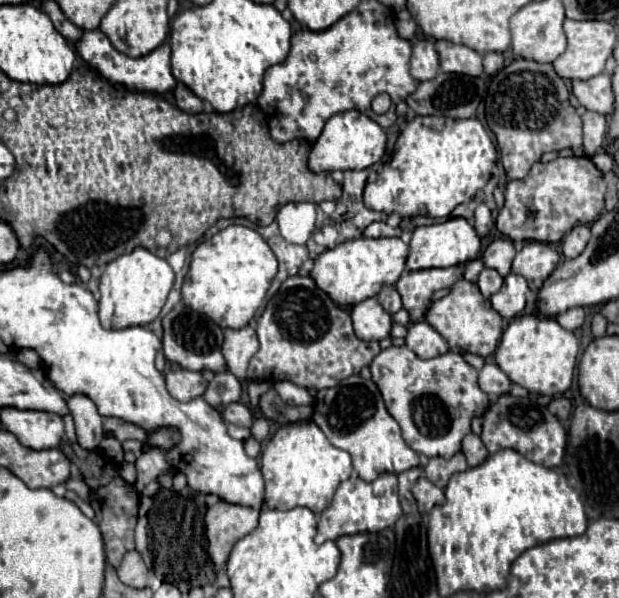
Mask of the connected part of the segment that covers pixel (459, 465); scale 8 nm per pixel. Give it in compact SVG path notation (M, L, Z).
M457 453L451 459L433 457L433 459L429 459L429 463L425 467L425 477L429 481L433 481L437 487L445 489L445 485L451 479L451 475L459 473L459 471L465 471L465 469L467 469L467 461L465 461L463 453Z

